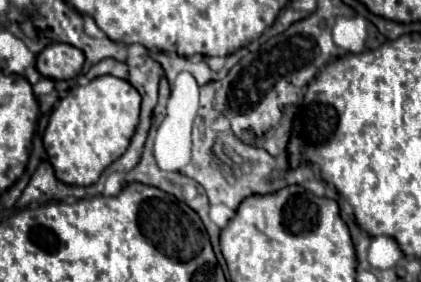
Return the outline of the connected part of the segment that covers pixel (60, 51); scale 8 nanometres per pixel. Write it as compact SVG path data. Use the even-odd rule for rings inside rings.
M50 44L36 58L38 72L52 80L70 80L78 76L82 64L84 52L70 44Z

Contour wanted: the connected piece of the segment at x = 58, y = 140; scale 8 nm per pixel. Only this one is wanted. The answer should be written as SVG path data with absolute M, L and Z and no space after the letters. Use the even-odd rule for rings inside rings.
M98 76L84 86L72 88L52 112L44 132L44 148L56 178L76 186L94 184L106 166L126 152L138 126L140 102L140 92L130 82L116 76Z

